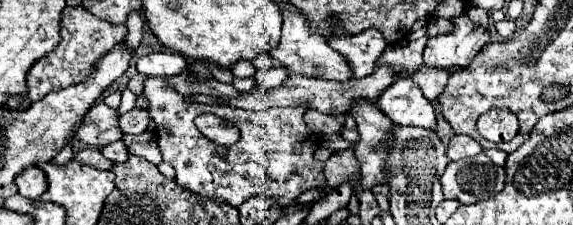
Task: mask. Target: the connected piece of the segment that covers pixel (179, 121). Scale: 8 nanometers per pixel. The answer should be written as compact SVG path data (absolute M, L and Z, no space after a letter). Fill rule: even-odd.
M147 78L143 96L149 104L149 114L155 120L155 134L163 160L169 162L177 178L175 182L199 198L223 200L231 206L241 206L251 196L283 196L295 200L299 192L325 186L323 162L315 162L313 150L319 138L303 124L307 108L269 108L265 112L239 110L231 106L199 106L189 96L175 94L167 78ZM211 112L225 120L235 122L241 132L239 142L233 146L219 146L205 138L193 124L197 114Z

